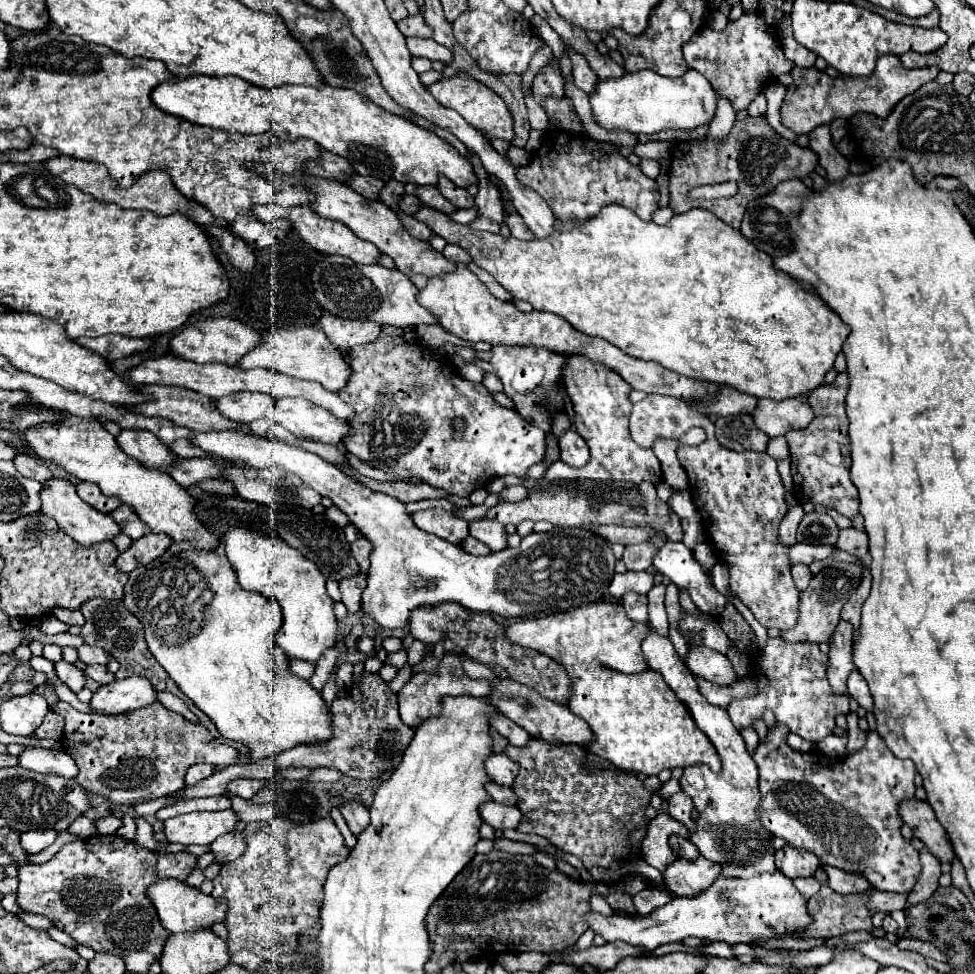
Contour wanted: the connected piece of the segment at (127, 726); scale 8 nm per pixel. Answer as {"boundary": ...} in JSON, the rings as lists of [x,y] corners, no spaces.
{"boundary":[[[58,702],[50,710],[64,718],[62,746],[78,766],[74,780],[86,792],[104,796],[112,804],[134,806],[144,800],[174,794],[184,786],[184,774],[190,766],[208,762],[220,768],[234,764],[238,758],[236,748],[210,738],[200,722],[190,722],[160,702],[118,716],[78,712],[66,702]]]}

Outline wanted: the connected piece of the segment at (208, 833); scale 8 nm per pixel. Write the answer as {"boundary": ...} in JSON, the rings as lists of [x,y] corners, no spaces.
{"boundary":[[[230,810],[218,812],[190,812],[164,822],[168,842],[180,844],[212,844],[220,834],[232,832],[238,824],[238,814]]]}

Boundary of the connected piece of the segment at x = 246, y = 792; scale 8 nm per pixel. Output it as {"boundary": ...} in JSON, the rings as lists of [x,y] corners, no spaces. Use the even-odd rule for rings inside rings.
{"boundary":[[[234,780],[228,784],[228,792],[240,798],[252,798],[266,782],[262,780]]]}

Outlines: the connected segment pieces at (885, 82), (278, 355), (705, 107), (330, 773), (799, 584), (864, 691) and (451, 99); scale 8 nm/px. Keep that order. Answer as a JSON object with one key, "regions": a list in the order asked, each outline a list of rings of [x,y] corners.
{"regions":[[[[882,56],[878,58],[876,68],[868,78],[840,76],[832,80],[826,72],[820,72],[816,68],[798,68],[798,66],[794,66],[790,74],[794,80],[788,86],[784,106],[780,108],[782,124],[790,128],[794,134],[808,134],[816,126],[830,124],[836,118],[852,118],[858,112],[868,112],[878,118],[886,118],[904,96],[914,94],[922,84],[934,80],[938,70],[934,66],[906,70],[902,68],[898,56]]],[[[294,326],[294,328],[278,328],[260,338],[258,346],[250,350],[238,364],[238,368],[272,368],[276,372],[288,374],[300,380],[312,380],[322,384],[330,392],[340,392],[350,376],[350,366],[342,358],[342,354],[328,342],[324,332],[316,326]]],[[[650,70],[626,72],[620,78],[598,80],[590,94],[594,120],[606,130],[626,130],[632,134],[654,134],[668,128],[692,130],[708,124],[716,110],[716,92],[704,74],[688,70],[680,78],[658,76]]],[[[318,768],[318,770],[312,770],[312,774],[308,776],[308,780],[314,780],[314,782],[336,782],[340,780],[342,774],[338,774],[336,770],[326,770],[326,768]]],[[[794,564],[792,566],[792,578],[794,578],[794,584],[796,588],[802,592],[806,590],[806,586],[810,584],[810,578],[812,578],[812,572],[806,564]]],[[[854,670],[854,674],[848,676],[848,694],[868,712],[872,712],[874,708],[874,702],[872,702],[872,696],[870,696],[870,690],[868,690],[868,684],[864,680],[864,676]]],[[[452,76],[452,78],[442,78],[438,82],[434,82],[430,88],[430,94],[446,108],[454,108],[458,114],[462,114],[466,118],[466,122],[470,122],[472,126],[476,126],[480,132],[484,132],[490,140],[506,140],[512,142],[514,140],[514,132],[512,132],[512,116],[506,108],[506,104],[502,102],[502,98],[492,92],[490,88],[486,88],[482,82],[470,78],[470,76]]]]}

